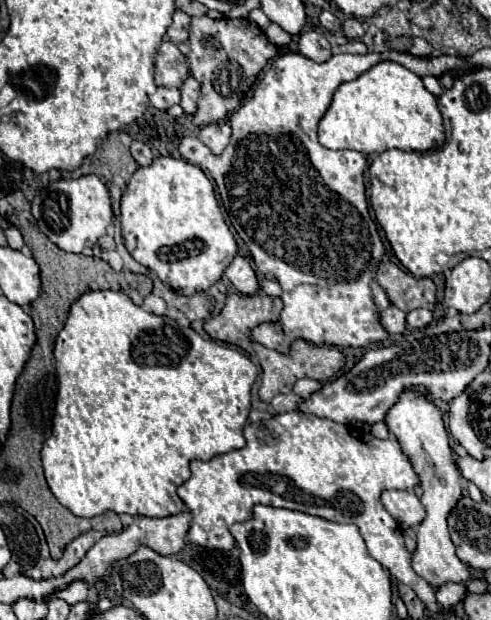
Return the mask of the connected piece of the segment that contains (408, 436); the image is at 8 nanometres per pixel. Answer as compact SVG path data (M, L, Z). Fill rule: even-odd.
M407 389L387 411L385 425L389 433L399 441L403 455L407 455L407 459L411 461L423 487L421 503L427 509L427 517L417 529L417 547L411 553L411 567L435 589L445 583L465 583L467 579L471 579L471 573L469 567L457 559L455 545L451 543L447 529L447 515L463 495L463 487L455 455L449 447L449 433L445 429L441 409L431 403L423 393Z

